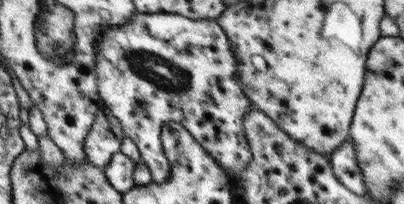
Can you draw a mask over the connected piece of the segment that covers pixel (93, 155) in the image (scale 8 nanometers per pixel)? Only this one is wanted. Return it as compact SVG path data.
M105 111L99 112L91 134L85 139L85 156L93 165L103 169L113 154L120 150L123 134L115 134L110 126L111 120Z

